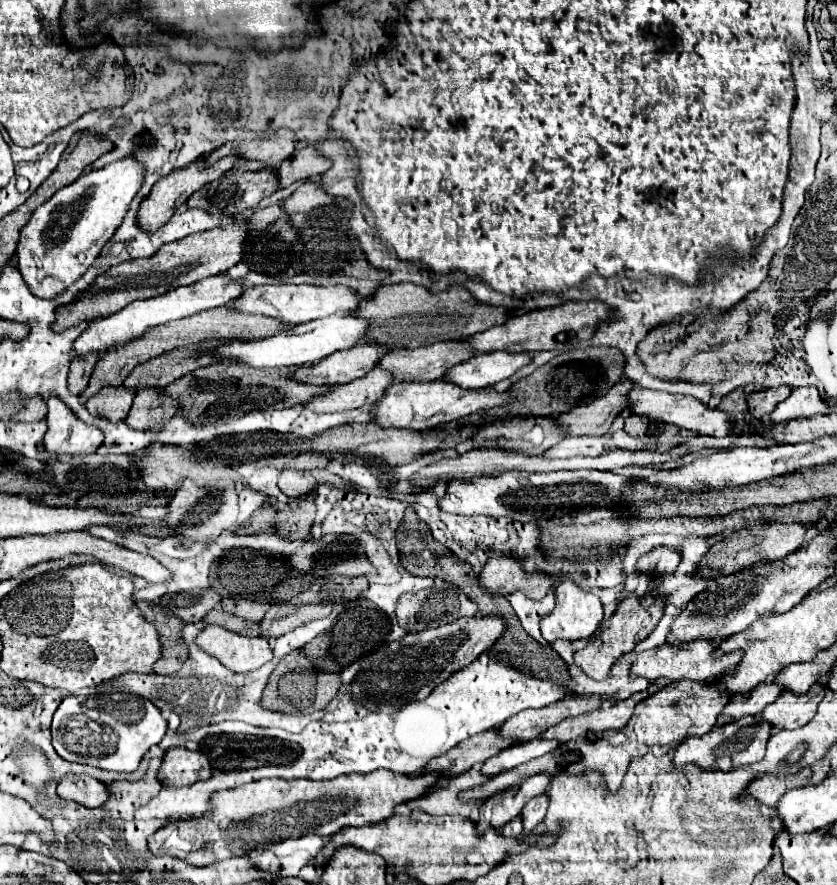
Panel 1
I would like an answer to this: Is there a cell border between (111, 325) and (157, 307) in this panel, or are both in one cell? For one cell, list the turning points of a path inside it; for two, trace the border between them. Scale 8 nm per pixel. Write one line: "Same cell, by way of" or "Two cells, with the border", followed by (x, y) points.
Same cell, by way of (134, 319)

